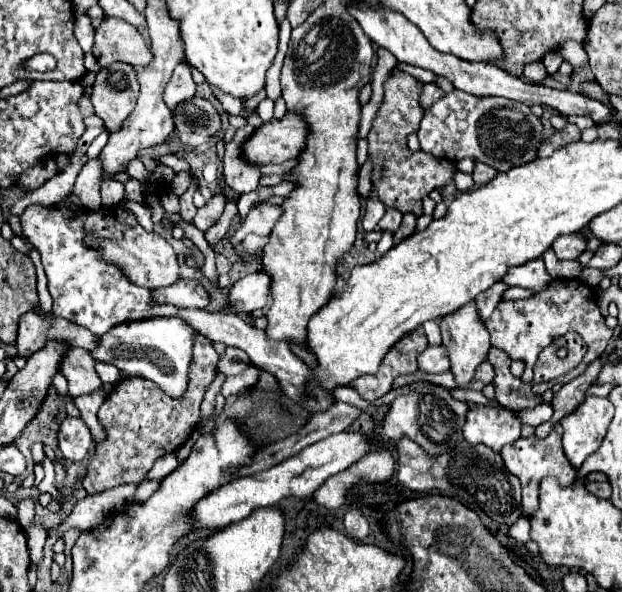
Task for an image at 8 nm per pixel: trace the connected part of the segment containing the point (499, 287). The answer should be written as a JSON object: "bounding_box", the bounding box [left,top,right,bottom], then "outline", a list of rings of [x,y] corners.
{"bounding_box":[475,282,507,320],"outline":[[[497,282],[495,286],[491,286],[491,290],[487,290],[487,294],[479,294],[479,298],[475,298],[475,304],[477,304],[481,320],[487,320],[491,316],[495,306],[501,302],[505,290],[507,290],[507,284],[505,282]]]}

